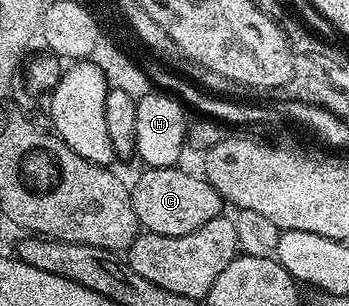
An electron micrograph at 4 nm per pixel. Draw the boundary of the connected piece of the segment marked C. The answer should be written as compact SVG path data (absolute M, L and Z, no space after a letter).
M174 167L171 169L150 169L146 168L145 173L141 173L137 177L137 182L132 182L131 192L133 195L133 210L137 216L137 224L146 233L158 233L159 235L191 235L191 231L195 231L199 227L203 227L203 223L207 223L211 219L222 216L223 202L220 195L215 191L215 187L211 187L211 183L205 180L204 176L188 173L182 167Z

